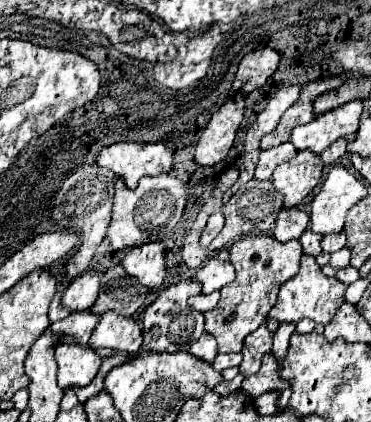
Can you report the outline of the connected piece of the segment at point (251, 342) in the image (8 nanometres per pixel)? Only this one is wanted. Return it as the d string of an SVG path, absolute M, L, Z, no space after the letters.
M265 323L247 335L247 339L243 341L243 351L241 351L241 355L243 355L243 361L239 365L241 375L247 377L247 375L253 375L259 371L261 357L265 353L269 353L269 349L271 349L271 339L273 337Z

